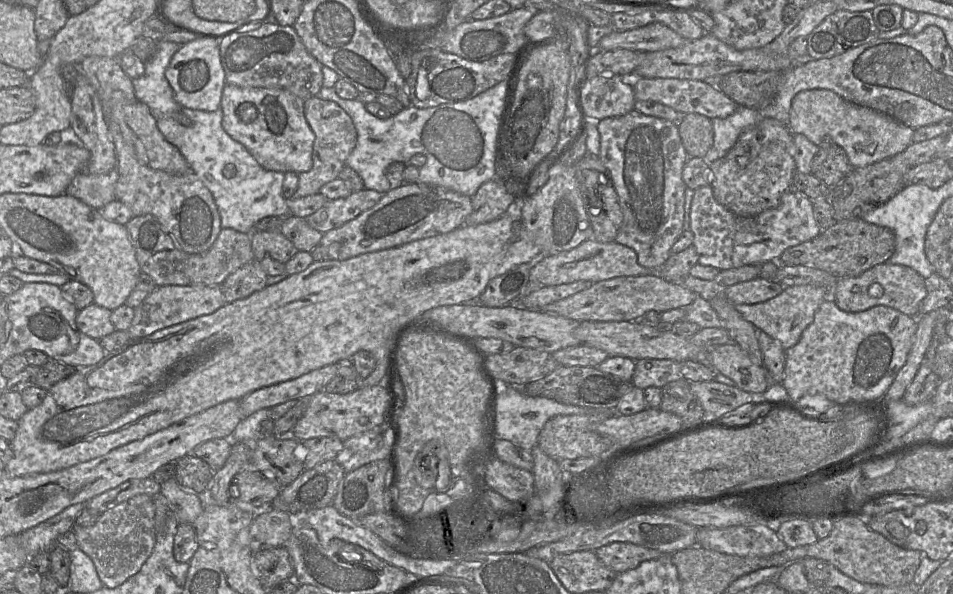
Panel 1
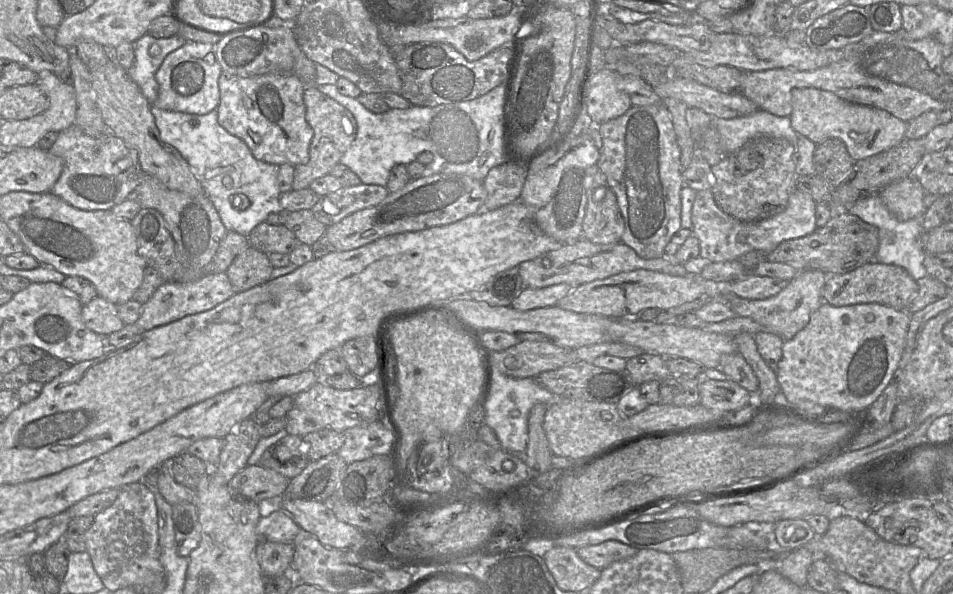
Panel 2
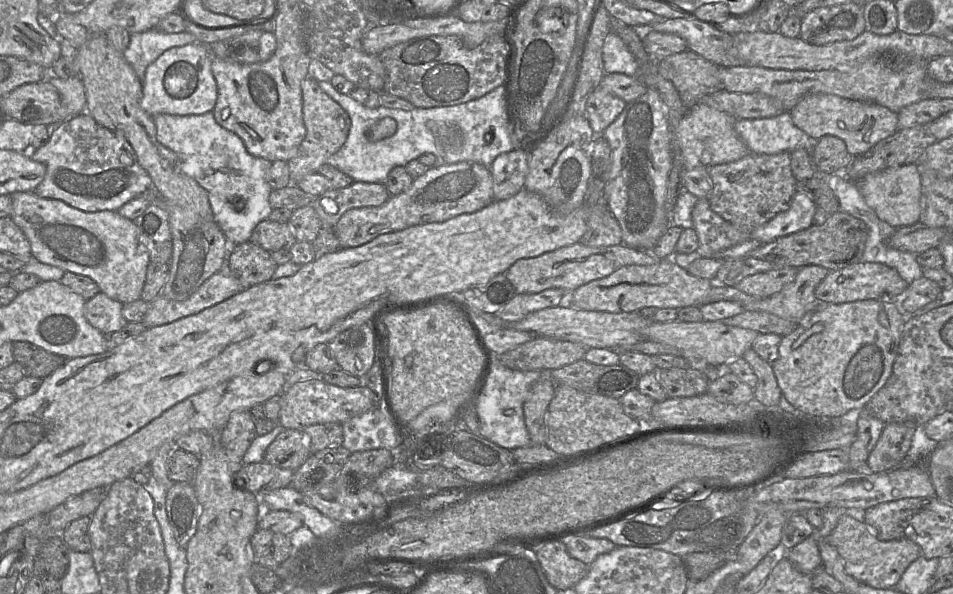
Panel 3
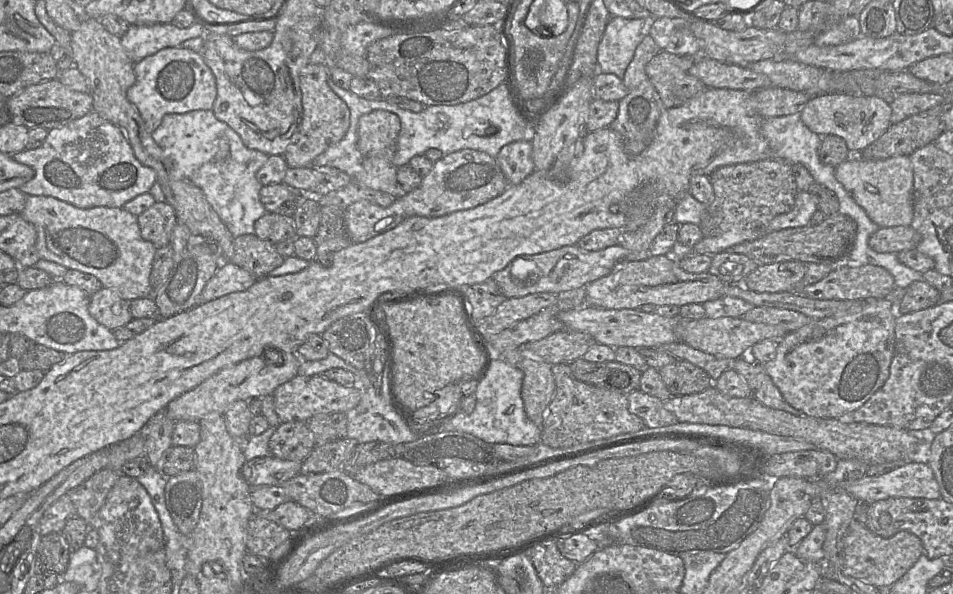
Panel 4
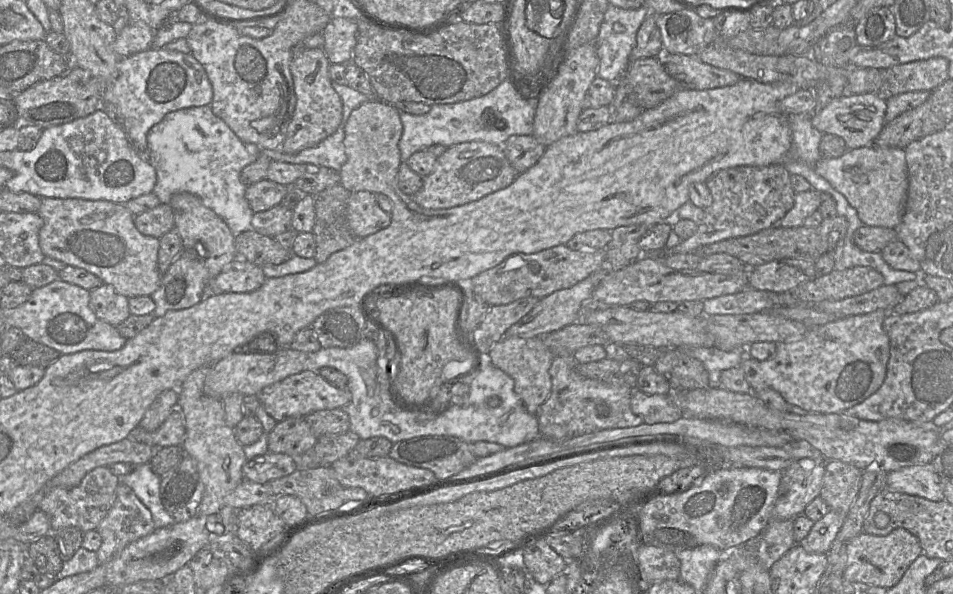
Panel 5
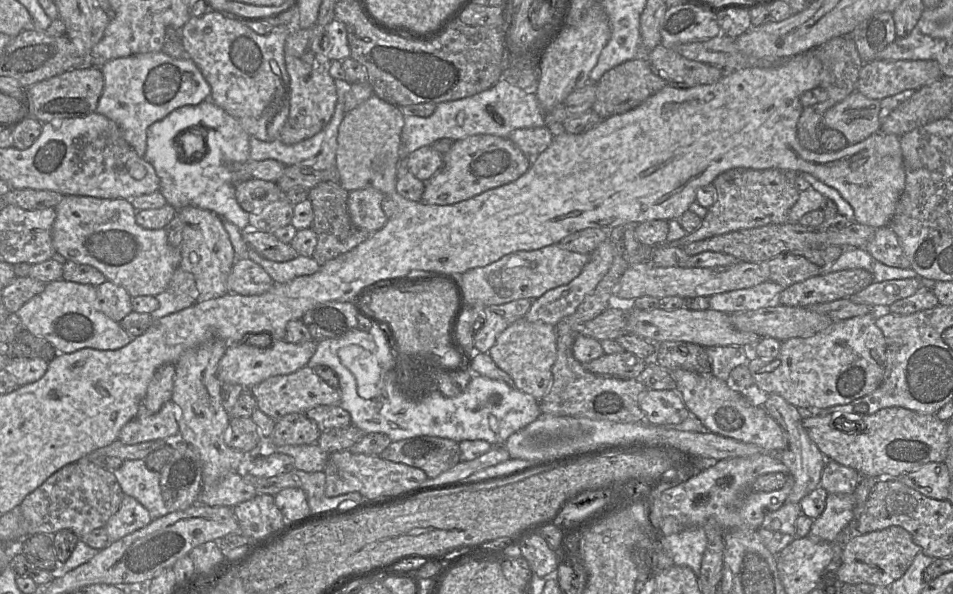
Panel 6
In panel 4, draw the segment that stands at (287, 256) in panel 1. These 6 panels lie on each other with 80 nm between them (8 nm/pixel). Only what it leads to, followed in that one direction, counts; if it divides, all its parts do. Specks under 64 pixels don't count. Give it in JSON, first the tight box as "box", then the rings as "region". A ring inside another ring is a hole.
{"box":[254,212,297,244],"region":[[[266,212],[254,223],[254,234],[273,244],[297,237],[292,216],[285,216],[277,212]]]}

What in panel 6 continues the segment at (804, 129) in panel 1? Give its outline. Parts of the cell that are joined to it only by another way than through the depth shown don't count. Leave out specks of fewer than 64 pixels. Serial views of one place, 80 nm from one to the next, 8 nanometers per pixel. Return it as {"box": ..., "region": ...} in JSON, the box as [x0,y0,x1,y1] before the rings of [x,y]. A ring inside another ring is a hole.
{"box":[823,91,881,145],"region":[[[855,91],[825,113],[823,126],[841,132],[849,145],[862,142],[881,129],[880,101]]]}

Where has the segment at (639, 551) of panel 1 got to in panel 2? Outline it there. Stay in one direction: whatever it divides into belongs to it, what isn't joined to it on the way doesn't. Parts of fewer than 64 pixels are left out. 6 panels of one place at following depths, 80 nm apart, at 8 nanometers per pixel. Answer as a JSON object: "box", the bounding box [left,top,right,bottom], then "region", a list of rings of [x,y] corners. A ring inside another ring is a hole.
{"box":[574,540,639,570],"region":[[[615,540],[574,549],[577,550],[577,554],[584,562],[600,570],[606,568],[615,561],[635,555],[639,550]]]}

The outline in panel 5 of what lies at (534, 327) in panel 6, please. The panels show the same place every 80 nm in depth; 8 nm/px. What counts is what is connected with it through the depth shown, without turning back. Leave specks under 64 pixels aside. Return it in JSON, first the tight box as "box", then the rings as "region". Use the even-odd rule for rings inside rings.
{"box":[488,337,553,415],"region":[[[503,337],[488,353],[492,364],[507,373],[515,382],[515,392],[521,398],[526,410],[536,415],[551,392],[550,367],[553,353],[546,347],[541,337]]]}

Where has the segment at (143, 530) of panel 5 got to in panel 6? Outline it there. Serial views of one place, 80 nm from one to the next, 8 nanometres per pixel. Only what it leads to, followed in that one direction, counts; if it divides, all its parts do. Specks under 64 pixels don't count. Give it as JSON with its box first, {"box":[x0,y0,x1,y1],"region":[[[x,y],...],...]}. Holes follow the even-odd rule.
{"box":[105,495,151,544],"region":[[[124,495],[118,511],[105,524],[109,544],[147,526],[151,522],[148,510],[135,498]]]}

